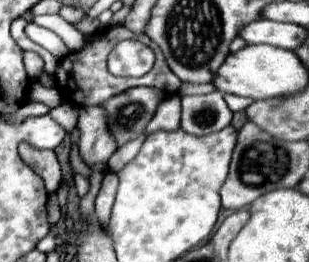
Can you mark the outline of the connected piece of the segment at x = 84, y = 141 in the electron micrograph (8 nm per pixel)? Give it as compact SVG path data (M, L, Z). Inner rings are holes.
M82 107L78 117L78 149L84 163L106 163L118 143L108 129L106 111L102 107Z

